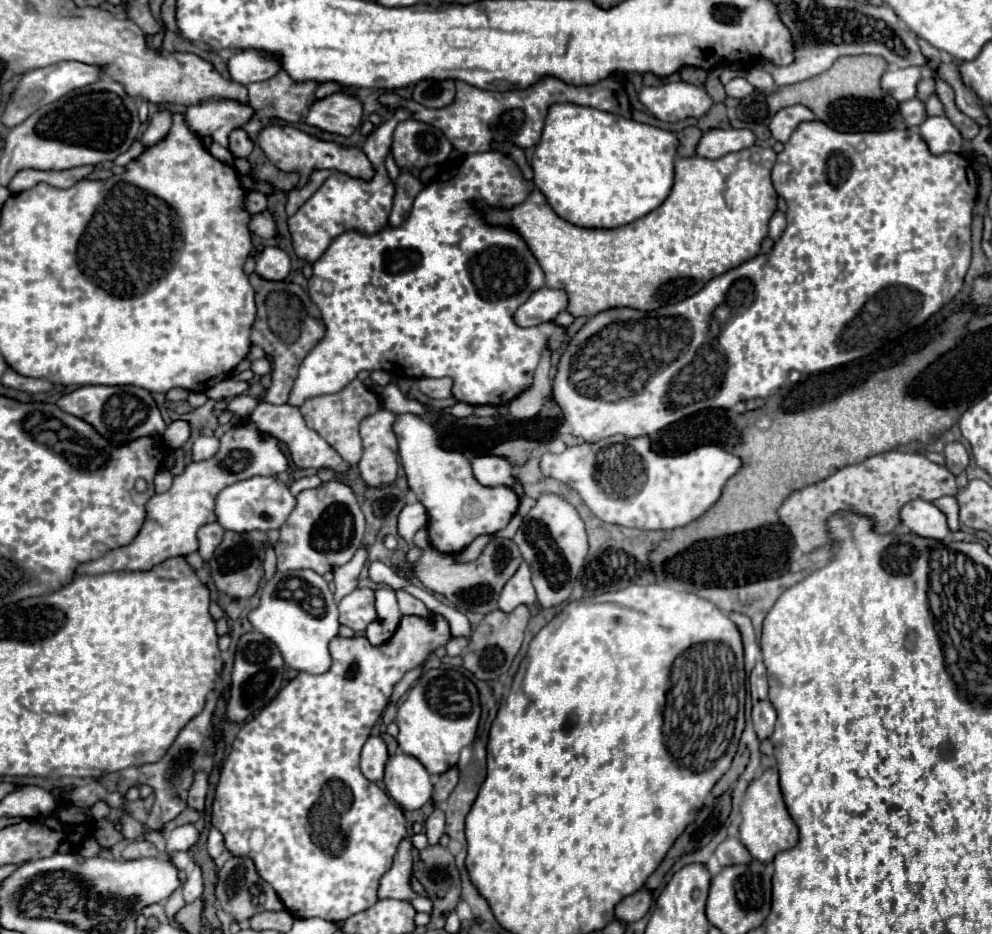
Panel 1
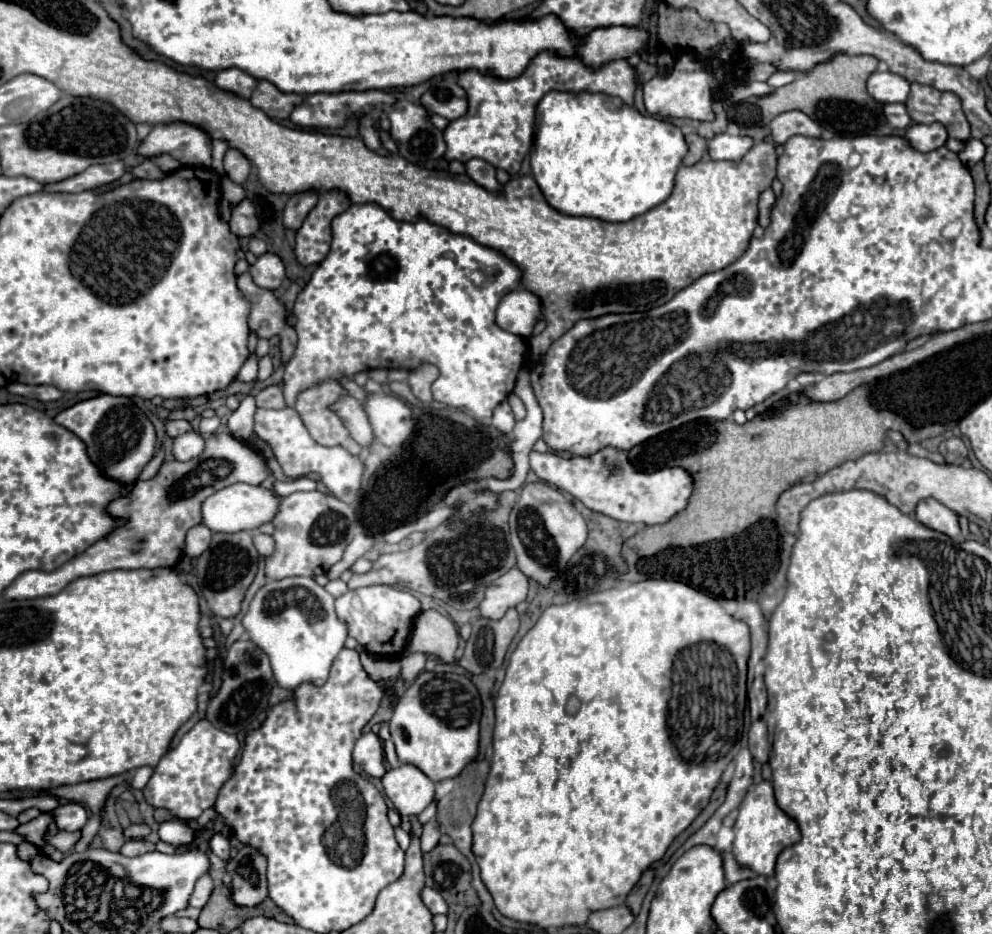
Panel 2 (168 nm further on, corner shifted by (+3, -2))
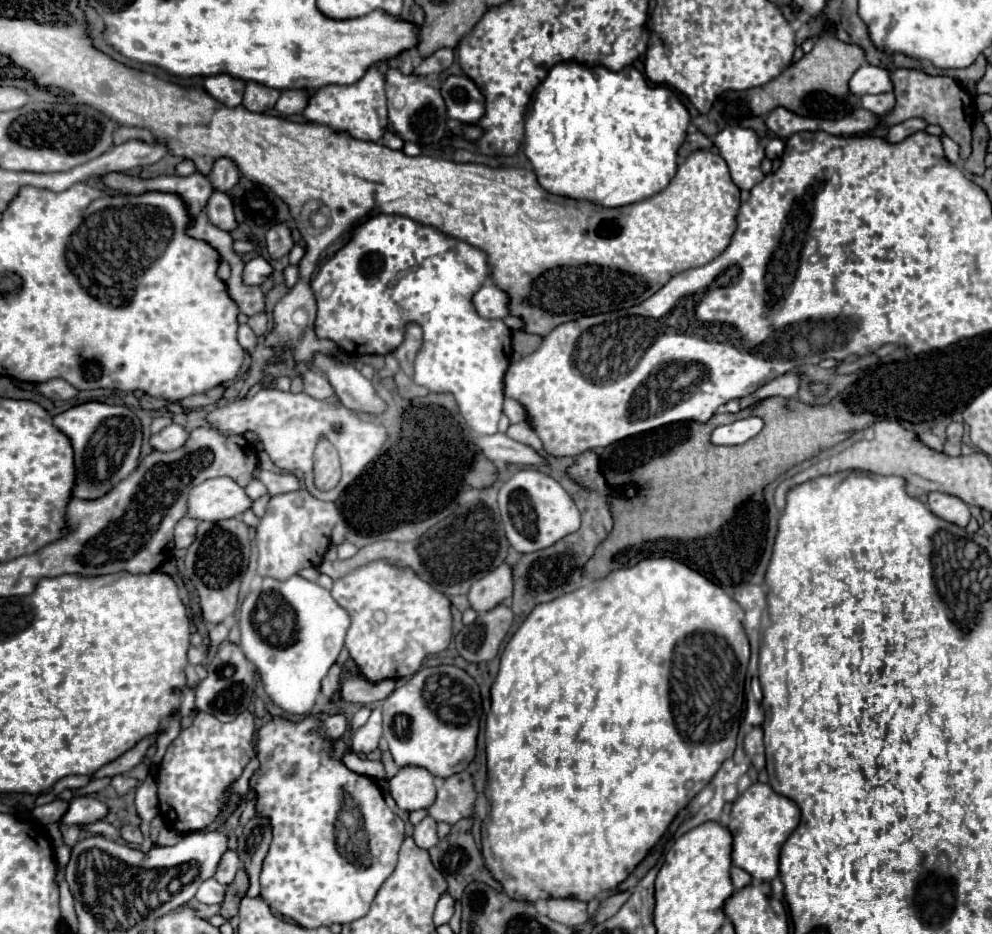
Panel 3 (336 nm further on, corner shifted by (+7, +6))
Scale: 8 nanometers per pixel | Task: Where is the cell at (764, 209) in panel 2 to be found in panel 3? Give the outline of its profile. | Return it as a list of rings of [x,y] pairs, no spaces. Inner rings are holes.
[[[726,127],[714,137],[714,147],[724,157],[734,185],[740,189],[754,187],[764,179],[760,163],[764,159],[764,145],[752,129]]]

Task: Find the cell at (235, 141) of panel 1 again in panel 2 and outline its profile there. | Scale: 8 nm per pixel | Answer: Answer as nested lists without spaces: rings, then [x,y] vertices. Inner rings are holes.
[[[230,147],[224,155],[224,169],[234,183],[244,183],[250,173],[250,159],[246,159],[246,155],[242,155],[238,149]]]

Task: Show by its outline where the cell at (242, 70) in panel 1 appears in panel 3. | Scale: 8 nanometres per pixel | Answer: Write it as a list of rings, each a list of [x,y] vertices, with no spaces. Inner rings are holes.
[[[214,75],[206,77],[204,89],[226,107],[238,107],[244,95],[244,81],[234,79],[230,75]]]

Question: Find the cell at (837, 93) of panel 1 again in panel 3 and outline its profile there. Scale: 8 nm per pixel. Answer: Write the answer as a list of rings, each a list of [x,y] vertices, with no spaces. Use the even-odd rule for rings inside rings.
[[[832,35],[816,39],[810,53],[800,61],[784,69],[776,79],[762,87],[754,87],[746,93],[746,101],[752,115],[768,115],[776,107],[786,107],[802,117],[812,119],[840,119],[848,115],[856,105],[858,97],[850,93],[848,79],[864,63],[864,51],[858,45],[848,45]]]

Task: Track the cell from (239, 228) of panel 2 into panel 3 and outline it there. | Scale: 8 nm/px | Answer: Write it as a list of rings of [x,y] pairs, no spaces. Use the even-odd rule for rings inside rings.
[[[214,190],[212,197],[206,203],[206,215],[208,221],[224,231],[232,231],[236,229],[236,219],[234,219],[234,209],[232,209],[232,201],[226,193]]]

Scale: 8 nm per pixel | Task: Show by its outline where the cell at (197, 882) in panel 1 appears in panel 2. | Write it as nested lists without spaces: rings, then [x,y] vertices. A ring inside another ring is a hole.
[[[202,875],[202,879],[198,879],[198,883],[194,885],[194,891],[190,895],[190,903],[188,905],[202,909],[206,905],[206,901],[208,901],[212,889],[214,889],[214,881],[208,875]]]

